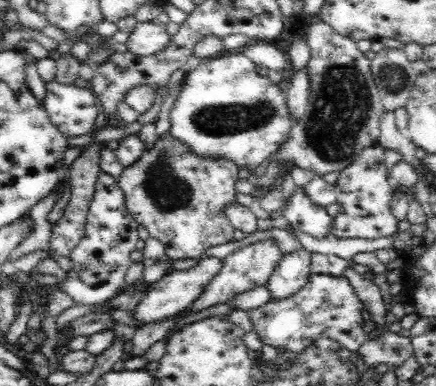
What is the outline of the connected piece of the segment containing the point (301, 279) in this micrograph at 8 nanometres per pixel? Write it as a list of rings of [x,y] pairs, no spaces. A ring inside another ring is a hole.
[[[303,248],[299,252],[285,254],[267,283],[270,296],[266,301],[276,303],[291,298],[308,283],[310,276],[310,252]]]

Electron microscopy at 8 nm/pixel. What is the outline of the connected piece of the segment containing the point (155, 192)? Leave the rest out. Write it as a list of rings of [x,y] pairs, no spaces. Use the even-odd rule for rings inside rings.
[[[169,129],[158,135],[153,146],[145,149],[138,160],[122,169],[117,176],[117,185],[124,193],[127,215],[139,224],[140,229],[145,230],[145,235],[164,244],[170,259],[199,258],[211,246],[232,240],[234,228],[222,213],[222,206],[234,201],[234,182],[238,178],[238,169],[238,163],[228,157],[196,155],[186,143],[172,137]]]

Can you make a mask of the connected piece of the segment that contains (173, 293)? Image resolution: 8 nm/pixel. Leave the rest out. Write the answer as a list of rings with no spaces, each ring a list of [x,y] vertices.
[[[202,259],[200,263],[191,270],[166,274],[160,278],[158,282],[150,285],[150,288],[146,290],[146,294],[144,294],[140,302],[136,304],[134,312],[131,312],[132,318],[136,321],[135,329],[143,325],[165,320],[167,317],[175,316],[180,313],[180,310],[184,310],[192,300],[196,300],[196,298],[204,292],[210,280],[212,280],[218,273],[218,270],[222,268],[222,262],[224,262],[224,260]]]

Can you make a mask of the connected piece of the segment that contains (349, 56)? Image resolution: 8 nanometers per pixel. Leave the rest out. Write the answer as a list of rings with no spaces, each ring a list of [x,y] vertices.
[[[314,18],[306,24],[303,39],[310,53],[305,66],[309,82],[306,111],[300,122],[289,128],[287,139],[269,156],[269,161],[272,164],[294,162],[302,168],[314,169],[321,176],[326,171],[341,171],[356,160],[365,148],[377,145],[381,136],[379,120],[386,110],[371,75],[369,60],[356,49],[356,43],[351,38],[334,32],[329,24]]]

